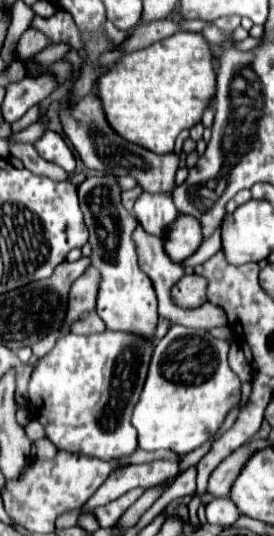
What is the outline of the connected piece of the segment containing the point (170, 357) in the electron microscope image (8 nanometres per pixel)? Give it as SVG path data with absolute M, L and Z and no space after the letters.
M181 324L169 328L155 346L141 400L133 410L141 450L173 450L185 456L217 434L225 416L241 400L241 380L229 368L227 354L229 344L213 338L209 330Z

